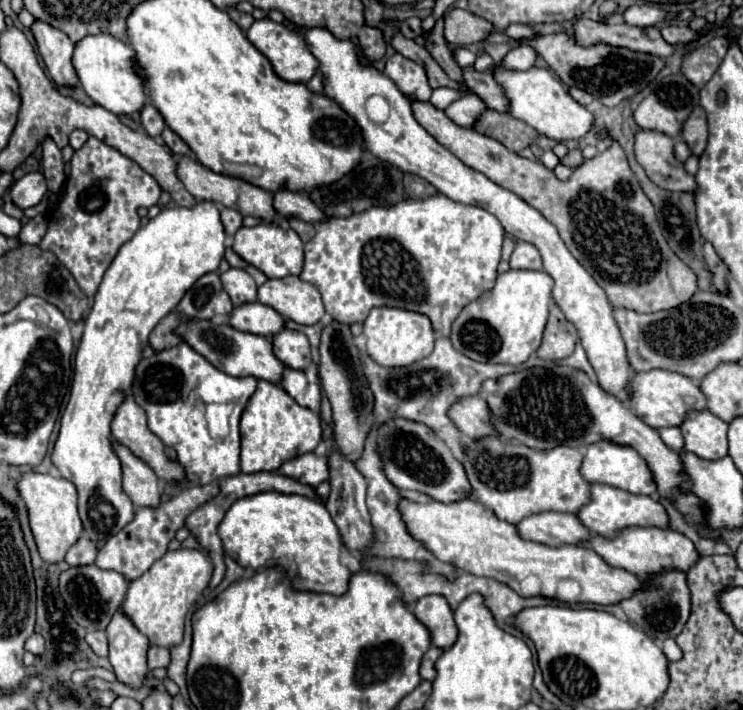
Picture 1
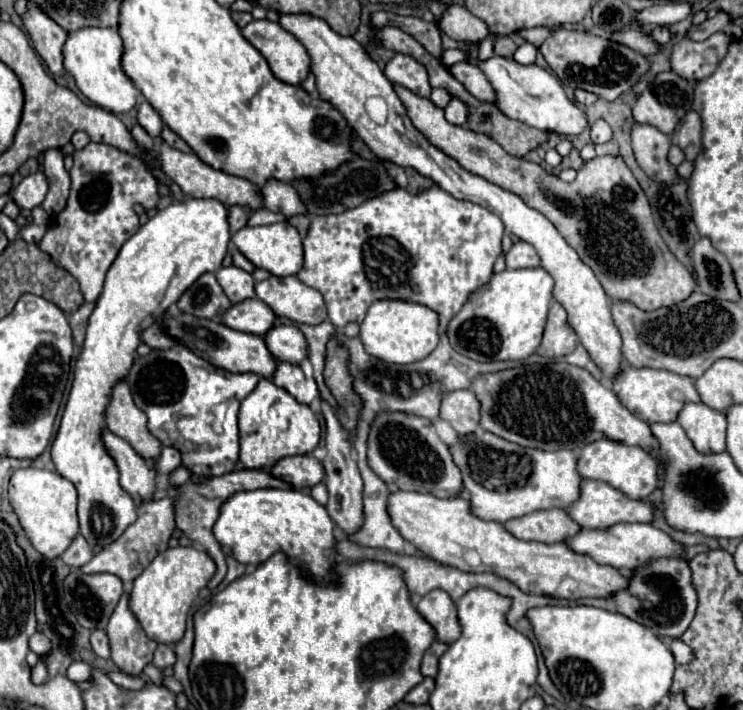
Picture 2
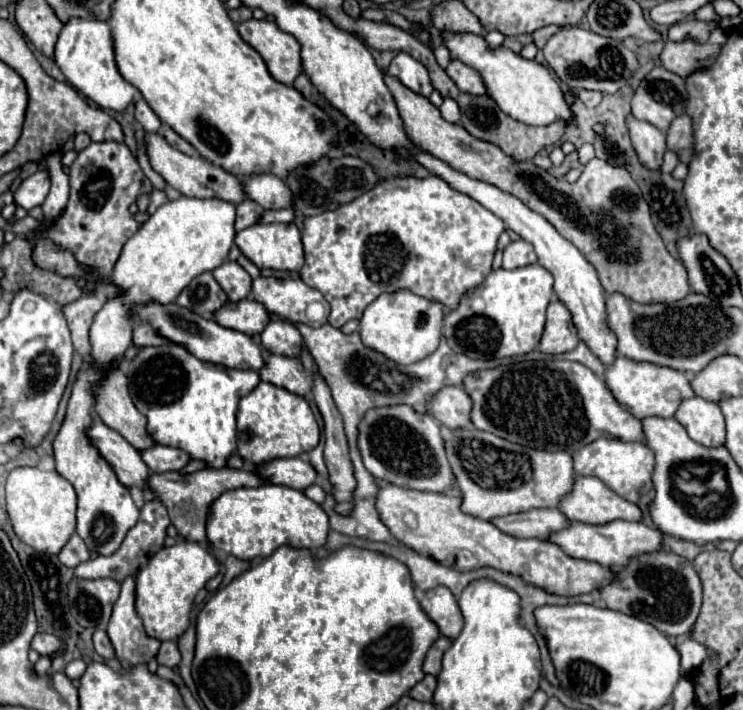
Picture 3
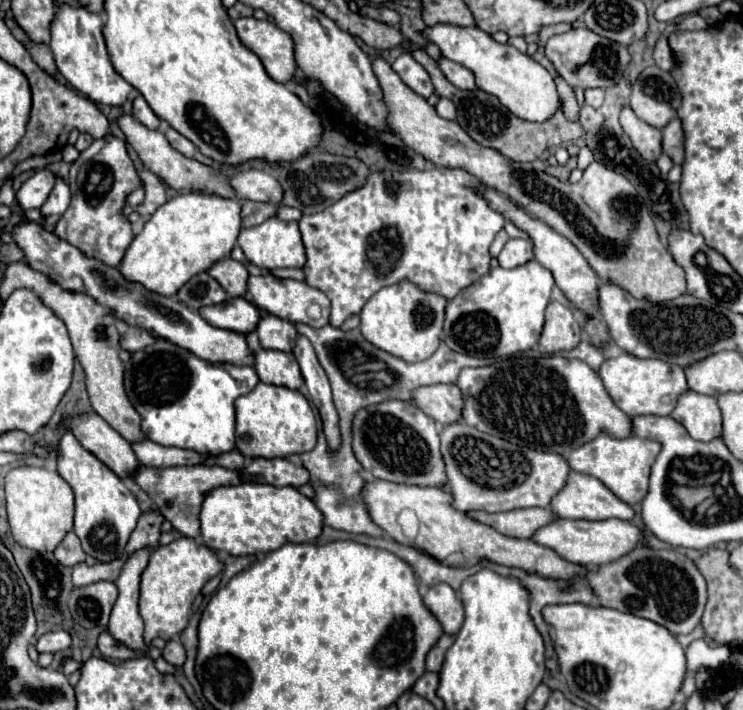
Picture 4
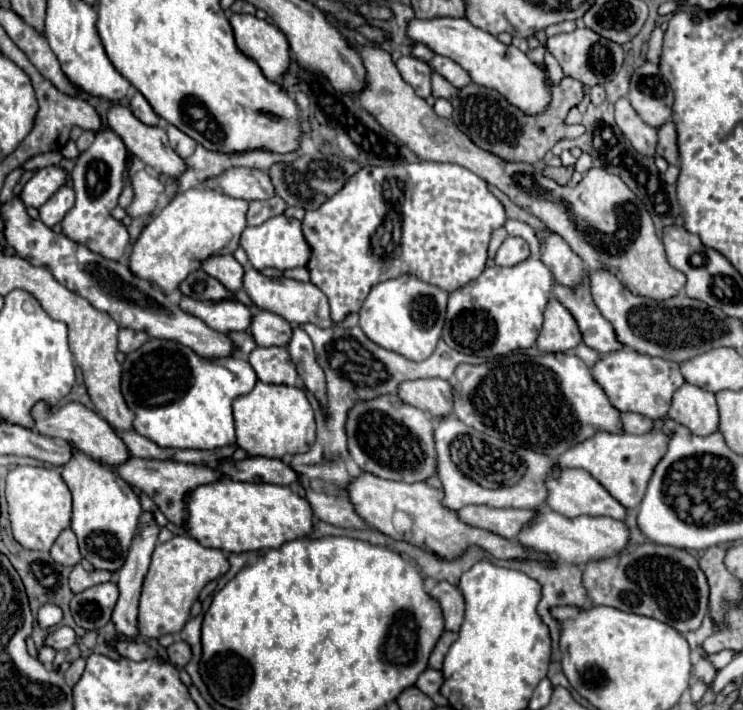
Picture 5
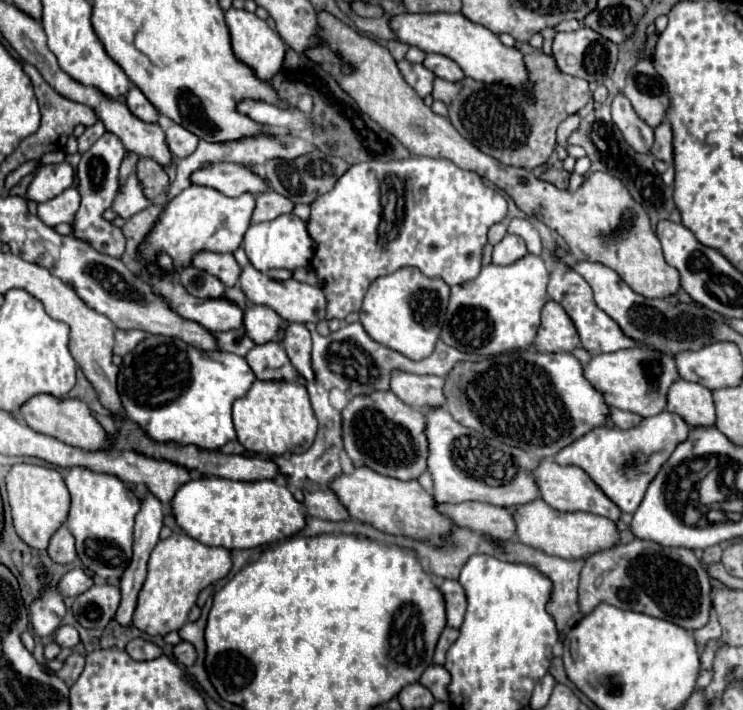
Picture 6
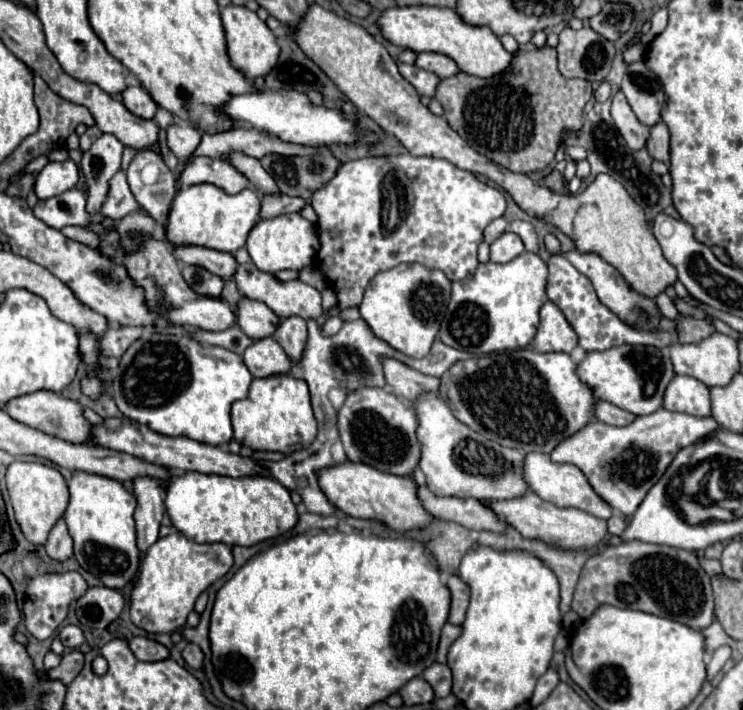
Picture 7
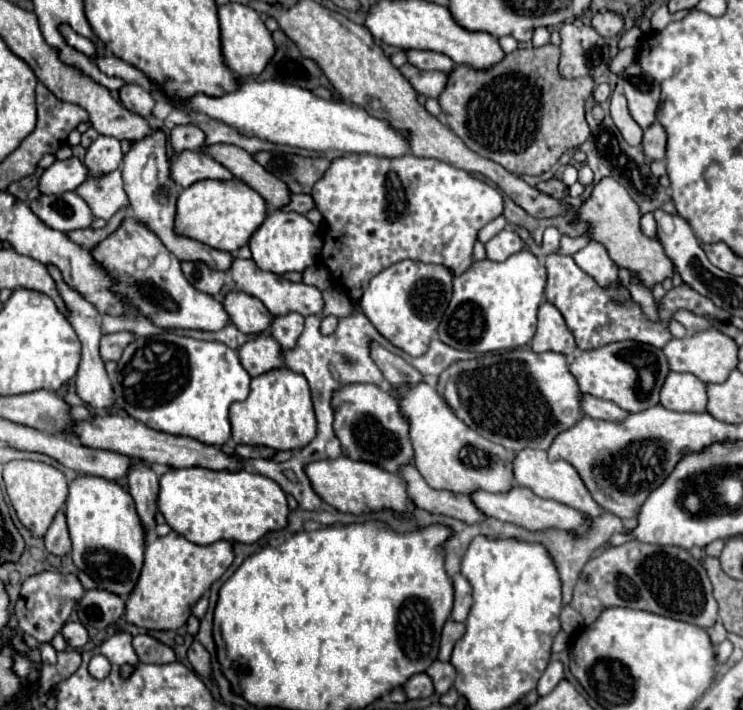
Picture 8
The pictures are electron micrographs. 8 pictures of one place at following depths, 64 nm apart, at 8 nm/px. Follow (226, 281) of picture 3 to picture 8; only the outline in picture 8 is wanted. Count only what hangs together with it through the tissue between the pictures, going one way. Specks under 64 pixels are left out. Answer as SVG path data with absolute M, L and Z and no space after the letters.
M152 130L146 138L130 144L130 150L124 154L122 160L122 180L136 220L144 222L144 226L148 226L178 260L190 260L190 262L200 260L200 262L208 262L208 266L216 270L228 270L228 262L232 262L232 256L228 252L220 252L194 238L180 236L174 228L176 200L180 194L180 186L176 186L176 182L168 178L166 134L162 130Z

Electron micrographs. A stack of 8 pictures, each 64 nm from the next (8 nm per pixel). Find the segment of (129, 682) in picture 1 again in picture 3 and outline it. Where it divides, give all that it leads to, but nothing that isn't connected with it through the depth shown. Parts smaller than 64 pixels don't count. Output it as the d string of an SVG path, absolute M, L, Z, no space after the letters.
M126 576L122 582L120 598L116 600L110 624L108 624L108 636L112 640L112 646L116 650L118 660L130 662L132 666L148 662L152 656L156 656L160 648L160 640L148 638L142 626L140 616L136 614L136 576Z

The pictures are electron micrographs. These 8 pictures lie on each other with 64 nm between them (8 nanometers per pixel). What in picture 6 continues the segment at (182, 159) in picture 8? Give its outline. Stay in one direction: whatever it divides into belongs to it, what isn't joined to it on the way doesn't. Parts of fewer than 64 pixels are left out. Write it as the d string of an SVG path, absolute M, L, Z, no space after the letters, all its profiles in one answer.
M228 162L204 164L202 168L190 174L190 182L216 188L226 196L240 196L244 192L260 194L266 190L266 182L258 174L240 164Z

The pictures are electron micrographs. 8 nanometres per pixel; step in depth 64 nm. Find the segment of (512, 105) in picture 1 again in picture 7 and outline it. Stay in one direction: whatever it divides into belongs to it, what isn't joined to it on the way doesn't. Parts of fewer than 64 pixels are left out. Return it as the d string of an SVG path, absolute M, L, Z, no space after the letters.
M394 6L380 12L376 24L380 34L390 44L410 48L414 52L446 54L458 64L460 70L468 70L468 74L480 74L480 78L488 78L488 74L500 74L500 70L508 70L508 58L512 58L512 54L504 50L492 30L466 24L452 8Z

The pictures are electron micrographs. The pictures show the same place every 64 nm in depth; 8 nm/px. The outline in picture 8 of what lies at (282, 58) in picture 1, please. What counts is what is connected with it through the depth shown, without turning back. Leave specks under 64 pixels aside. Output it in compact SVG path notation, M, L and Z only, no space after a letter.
M228 2L218 8L220 20L220 40L222 40L222 58L224 64L234 70L236 74L260 74L264 66L268 66L268 58L274 54L274 40L264 22L260 20L258 12L250 6Z

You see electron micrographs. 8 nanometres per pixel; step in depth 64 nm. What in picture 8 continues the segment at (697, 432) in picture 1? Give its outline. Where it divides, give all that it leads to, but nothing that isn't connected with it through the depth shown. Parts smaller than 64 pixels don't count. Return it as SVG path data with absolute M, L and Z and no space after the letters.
M668 372L660 390L660 404L674 412L704 412L706 410L706 384L694 374Z

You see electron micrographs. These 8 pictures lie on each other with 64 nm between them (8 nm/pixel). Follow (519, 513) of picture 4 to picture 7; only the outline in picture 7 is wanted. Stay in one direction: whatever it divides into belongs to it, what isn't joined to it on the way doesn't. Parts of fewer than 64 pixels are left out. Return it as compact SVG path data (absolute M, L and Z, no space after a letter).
M418 486L418 498L422 506L436 518L458 522L472 530L506 530L508 524L500 522L492 510L480 506L476 498L454 498L454 496L436 496L426 486Z

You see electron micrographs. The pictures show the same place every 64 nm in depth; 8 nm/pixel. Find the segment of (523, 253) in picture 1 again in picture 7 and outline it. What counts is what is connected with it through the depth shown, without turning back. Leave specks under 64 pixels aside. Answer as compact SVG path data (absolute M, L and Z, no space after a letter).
M506 230L500 238L496 238L490 244L490 260L498 262L498 264L510 262L512 258L516 258L522 252L524 252L524 244L522 244L520 236L510 230Z

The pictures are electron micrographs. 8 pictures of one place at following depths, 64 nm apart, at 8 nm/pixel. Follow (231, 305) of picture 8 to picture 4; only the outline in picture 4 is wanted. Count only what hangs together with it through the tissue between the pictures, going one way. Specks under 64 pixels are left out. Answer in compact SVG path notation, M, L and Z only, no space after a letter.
M262 314L256 326L256 334L260 340L262 348L268 350L284 350L290 352L292 350L292 342L296 342L296 328L294 324L276 318L272 314Z

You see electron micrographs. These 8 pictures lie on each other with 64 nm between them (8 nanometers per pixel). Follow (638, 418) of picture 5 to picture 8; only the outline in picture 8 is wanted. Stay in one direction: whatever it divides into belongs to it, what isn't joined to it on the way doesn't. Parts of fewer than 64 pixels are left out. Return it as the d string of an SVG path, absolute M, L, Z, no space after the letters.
M582 394L580 410L584 414L590 414L592 418L608 418L608 420L614 420L614 422L616 422L616 418L624 418L624 414L626 414L614 402L608 402L608 400L590 396L590 394Z

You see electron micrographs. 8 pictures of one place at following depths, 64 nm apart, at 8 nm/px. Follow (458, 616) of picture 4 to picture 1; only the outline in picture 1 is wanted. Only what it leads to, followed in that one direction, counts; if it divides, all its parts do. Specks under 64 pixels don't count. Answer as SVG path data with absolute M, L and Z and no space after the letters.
M430 594L414 604L414 614L424 622L432 634L432 644L440 648L450 648L458 638L458 628L454 624L454 612L448 600L440 594Z

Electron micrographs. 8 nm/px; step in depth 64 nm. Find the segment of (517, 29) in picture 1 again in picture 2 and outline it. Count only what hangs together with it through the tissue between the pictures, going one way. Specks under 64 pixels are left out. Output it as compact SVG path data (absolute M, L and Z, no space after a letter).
M532 28L532 30L520 30L518 34L538 48L550 36L550 32L552 32L550 28Z

